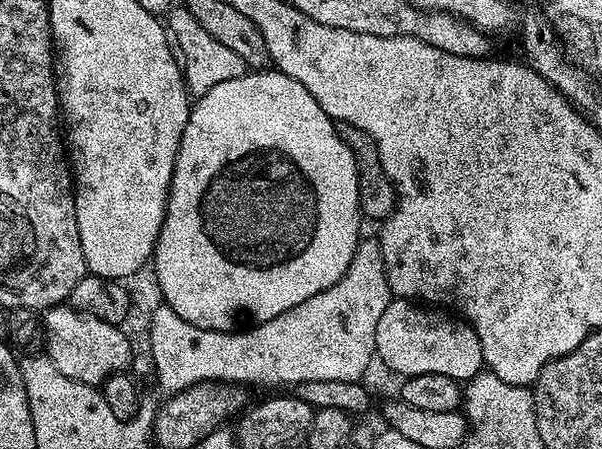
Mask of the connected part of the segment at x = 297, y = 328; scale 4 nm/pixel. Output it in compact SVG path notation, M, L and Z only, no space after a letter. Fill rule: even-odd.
M364 236L361 237L359 244L356 246L352 263L346 268L346 272L336 284L330 284L330 288L326 288L326 292L318 292L318 296L310 296L310 300L302 300L302 304L298 304L294 308L290 308L286 312L274 316L274 320L258 322L244 328L248 330L240 330L241 328L230 330L207 330L206 328L198 328L194 324L182 320L182 316L178 316L178 312L174 312L174 308L170 308L166 304L160 304L160 307L153 312L152 323L148 326L148 350L152 353L152 366L156 369L156 382L162 389L168 390L164 392L167 392L169 395L174 395L179 390L197 386L199 382L222 382L225 384L235 384L240 388L245 388L244 386L288 386L288 388L294 388L306 380L361 381L365 377L363 374L367 372L368 365L374 362L378 320L382 320L382 312L386 312L386 308L392 303L393 297L392 290L388 286L388 277L384 274L384 262L382 260L379 241L375 237L368 238L368 236Z

